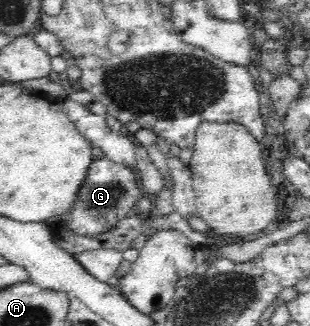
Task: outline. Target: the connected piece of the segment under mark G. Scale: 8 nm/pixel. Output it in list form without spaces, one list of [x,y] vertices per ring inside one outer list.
[[[96,159],[89,164],[87,175],[76,191],[71,207],[61,215],[51,216],[44,222],[50,229],[68,229],[80,237],[95,237],[99,233],[111,231],[121,219],[129,215],[129,211],[139,201],[140,182],[137,182],[137,171],[127,164],[113,163],[110,159]]]

